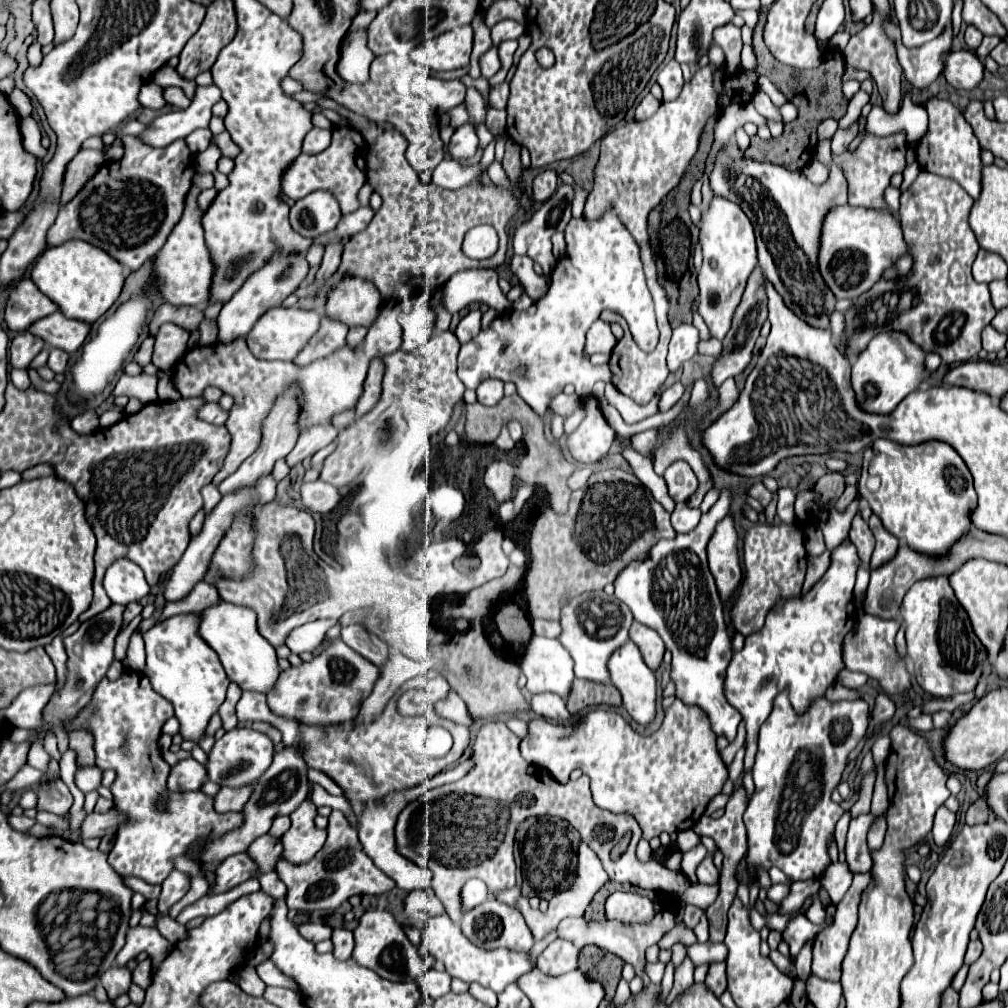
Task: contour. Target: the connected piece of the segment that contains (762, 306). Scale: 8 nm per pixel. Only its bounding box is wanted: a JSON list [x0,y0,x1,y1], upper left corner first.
[710,267,766,387]

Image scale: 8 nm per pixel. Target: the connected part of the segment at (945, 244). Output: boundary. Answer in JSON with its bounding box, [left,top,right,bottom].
[856,171,996,365]

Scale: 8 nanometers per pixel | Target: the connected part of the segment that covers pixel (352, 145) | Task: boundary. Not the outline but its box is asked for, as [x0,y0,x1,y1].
[282,127,368,213]

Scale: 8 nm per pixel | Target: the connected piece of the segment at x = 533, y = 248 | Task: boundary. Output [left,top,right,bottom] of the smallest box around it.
[512,185,572,277]

